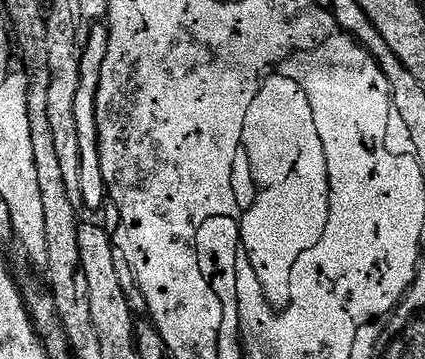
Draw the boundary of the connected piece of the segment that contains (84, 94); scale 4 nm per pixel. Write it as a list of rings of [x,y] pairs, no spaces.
[[[103,22],[91,24],[92,32],[82,43],[80,53],[80,84],[78,98],[74,100],[74,121],[78,121],[78,153],[80,154],[80,168],[78,169],[78,189],[82,193],[82,204],[85,208],[96,211],[106,203],[106,188],[102,177],[100,164],[100,138],[96,132],[96,94],[98,81],[102,77],[102,65],[106,61],[108,48],[108,29]]]

